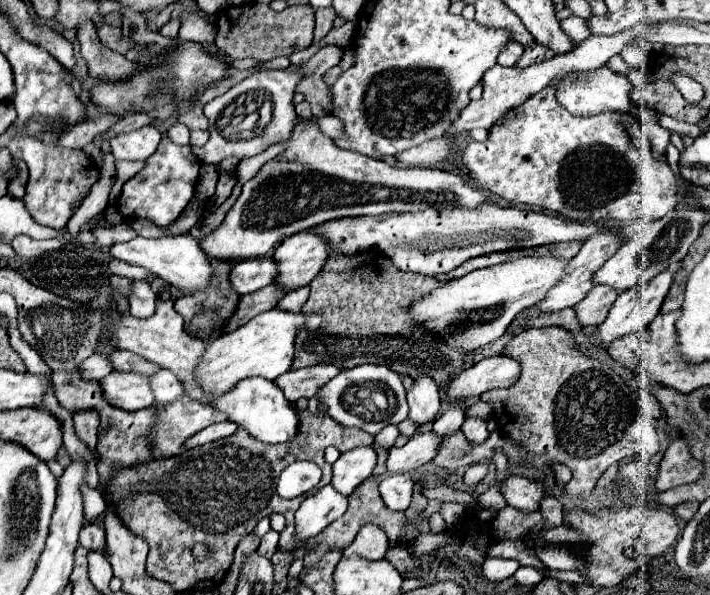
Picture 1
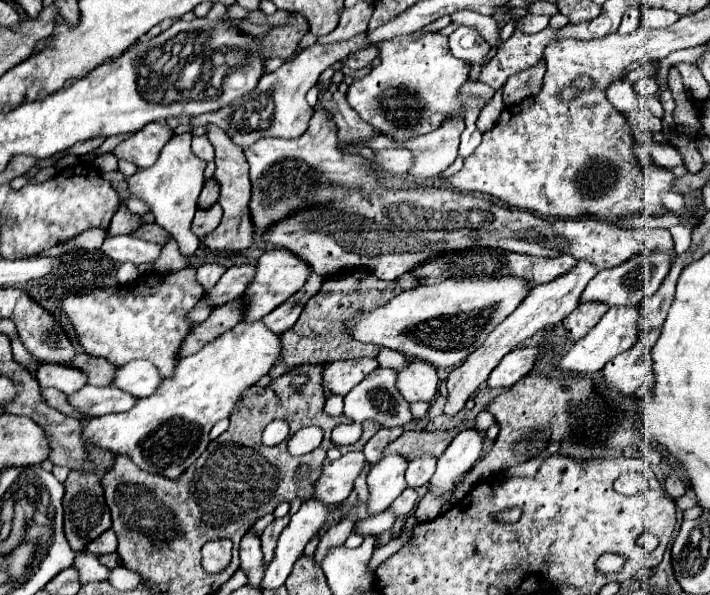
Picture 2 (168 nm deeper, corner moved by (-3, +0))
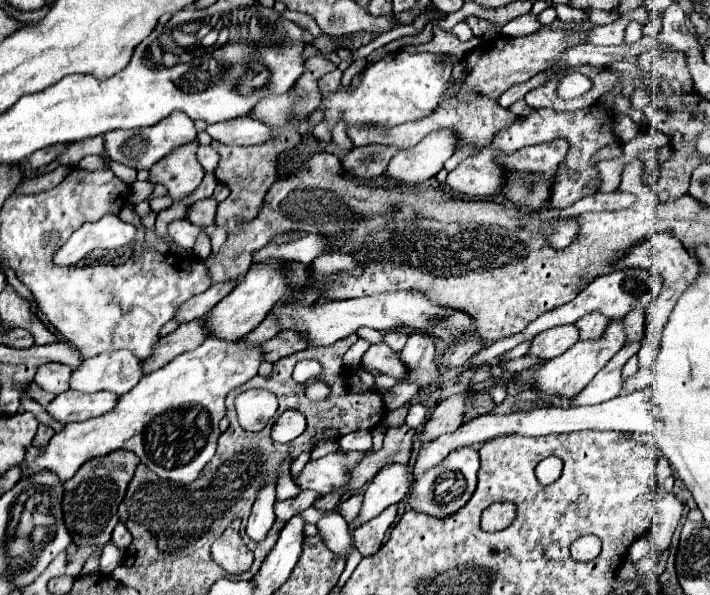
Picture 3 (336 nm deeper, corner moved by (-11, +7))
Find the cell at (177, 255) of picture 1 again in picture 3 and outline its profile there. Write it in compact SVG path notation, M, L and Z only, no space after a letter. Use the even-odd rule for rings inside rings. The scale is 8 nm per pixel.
M104 215L94 223L84 223L72 233L68 243L56 253L58 265L76 265L94 249L116 249L136 237L136 227L124 223L118 215Z

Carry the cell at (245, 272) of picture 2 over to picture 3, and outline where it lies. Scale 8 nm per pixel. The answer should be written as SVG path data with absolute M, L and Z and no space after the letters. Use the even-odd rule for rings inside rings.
M234 281L228 283L216 283L210 289L206 289L204 293L188 299L184 305L180 305L180 309L176 311L174 319L178 323L190 323L196 319L202 319L222 297L226 297L230 291L234 289Z

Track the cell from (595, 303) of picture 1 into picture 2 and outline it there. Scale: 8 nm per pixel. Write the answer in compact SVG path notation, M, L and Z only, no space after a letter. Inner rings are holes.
M582 302L570 316L562 320L566 326L568 340L580 340L582 336L586 336L586 332L592 330L606 312L608 312L606 304Z

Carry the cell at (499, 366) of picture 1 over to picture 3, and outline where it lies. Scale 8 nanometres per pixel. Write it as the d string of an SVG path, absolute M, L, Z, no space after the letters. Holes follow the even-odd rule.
M560 325L542 331L540 335L534 337L532 347L528 355L540 357L540 359L552 359L556 355L562 355L566 349L570 349L578 341L578 331L576 325Z

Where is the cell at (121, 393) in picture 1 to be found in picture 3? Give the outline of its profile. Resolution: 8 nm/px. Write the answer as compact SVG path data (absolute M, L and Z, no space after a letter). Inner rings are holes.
M64 391L52 403L46 405L46 411L62 425L68 425L68 423L100 417L108 413L116 405L116 401L118 395L110 391L98 391L98 393Z

